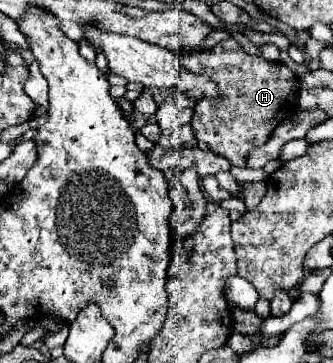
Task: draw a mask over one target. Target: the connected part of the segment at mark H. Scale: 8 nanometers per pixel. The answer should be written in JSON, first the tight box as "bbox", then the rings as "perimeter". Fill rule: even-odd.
{"bbox":[177,38,300,166],"perimeter":[[[232,38],[206,50],[193,50],[186,46],[177,54],[181,66],[210,78],[220,90],[220,106],[210,104],[208,98],[198,100],[194,106],[192,130],[196,140],[204,140],[212,152],[224,156],[232,166],[244,166],[248,150],[262,146],[274,128],[296,112],[300,90],[298,78],[282,62],[268,62],[252,56]]]}

